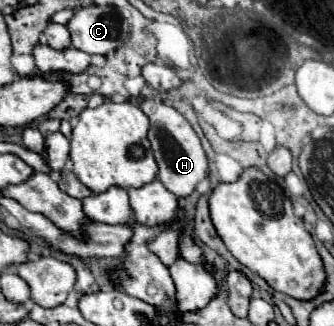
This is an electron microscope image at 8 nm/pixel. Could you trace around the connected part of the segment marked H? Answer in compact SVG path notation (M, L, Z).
M143 99L139 103L139 107L145 111L145 115L151 121L153 131L149 131L149 141L151 141L153 153L155 153L155 161L159 165L157 179L177 197L187 197L189 193L193 193L195 185L207 177L207 157L203 153L197 133L193 131L189 121L177 109L173 109L171 105L163 103L163 101Z

